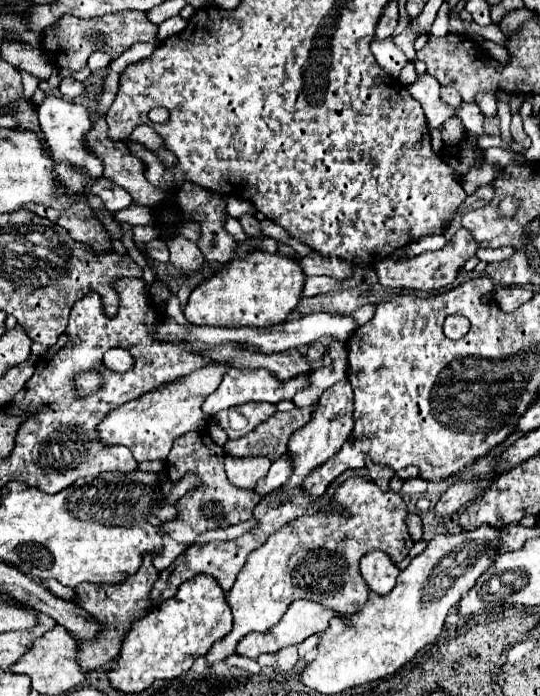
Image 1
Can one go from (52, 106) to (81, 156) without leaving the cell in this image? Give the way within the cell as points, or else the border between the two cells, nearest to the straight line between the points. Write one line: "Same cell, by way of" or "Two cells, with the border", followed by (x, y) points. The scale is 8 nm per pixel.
Same cell, by way of (63, 136), (70, 155)

